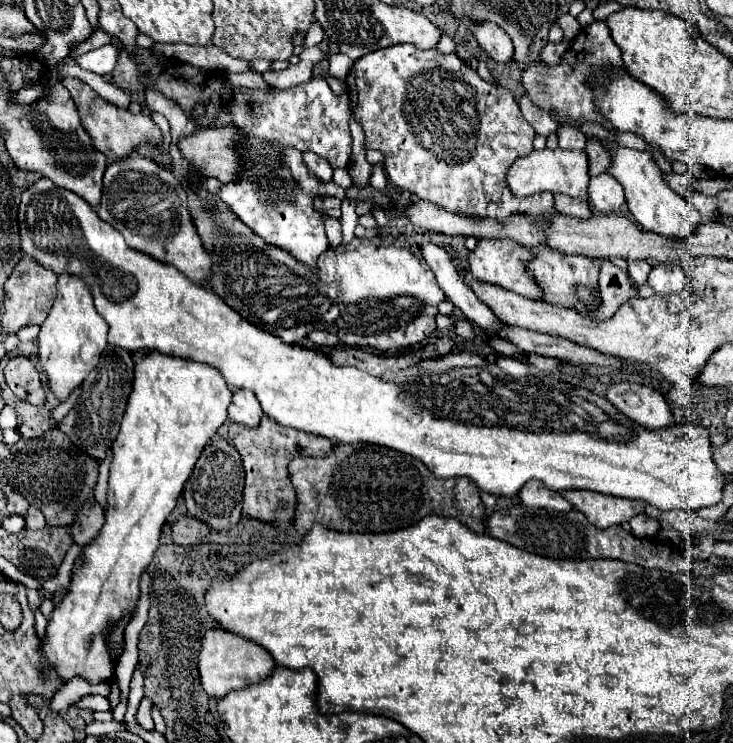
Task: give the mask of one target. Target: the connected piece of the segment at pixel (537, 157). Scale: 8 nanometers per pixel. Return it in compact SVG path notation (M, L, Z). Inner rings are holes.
M534 150L528 156L518 158L506 172L506 184L514 196L534 196L538 192L564 194L580 200L588 200L588 164L586 152L566 152L566 150Z

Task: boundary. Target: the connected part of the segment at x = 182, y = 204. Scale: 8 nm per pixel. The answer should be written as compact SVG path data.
M136 154L108 164L98 216L112 224L130 248L176 266L192 282L202 284L210 276L210 258L198 234L194 234L194 224L186 208L186 192L172 170L166 170L162 164Z

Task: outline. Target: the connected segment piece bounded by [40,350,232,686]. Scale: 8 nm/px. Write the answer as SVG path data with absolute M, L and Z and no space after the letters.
M150 350L134 352L134 362L138 364L134 392L130 394L130 404L126 406L126 416L120 424L120 434L112 446L104 526L98 538L86 544L82 548L82 554L76 558L70 586L64 598L54 606L52 616L48 618L46 636L40 640L40 654L46 660L48 668L56 672L62 684L70 682L76 676L82 676L92 686L112 680L116 666L110 652L110 626L118 620L130 620L134 616L136 604L140 600L140 576L152 562L152 556L158 548L160 530L168 514L174 510L176 500L202 448L228 418L226 408L230 404L232 392L228 390L218 370L206 364L172 358Z

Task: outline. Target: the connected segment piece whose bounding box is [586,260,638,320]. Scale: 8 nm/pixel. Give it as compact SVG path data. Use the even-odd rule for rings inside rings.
M604 260L600 268L600 294L602 306L586 314L592 320L608 320L620 308L620 304L636 296L638 290L632 288L632 280L618 266Z

